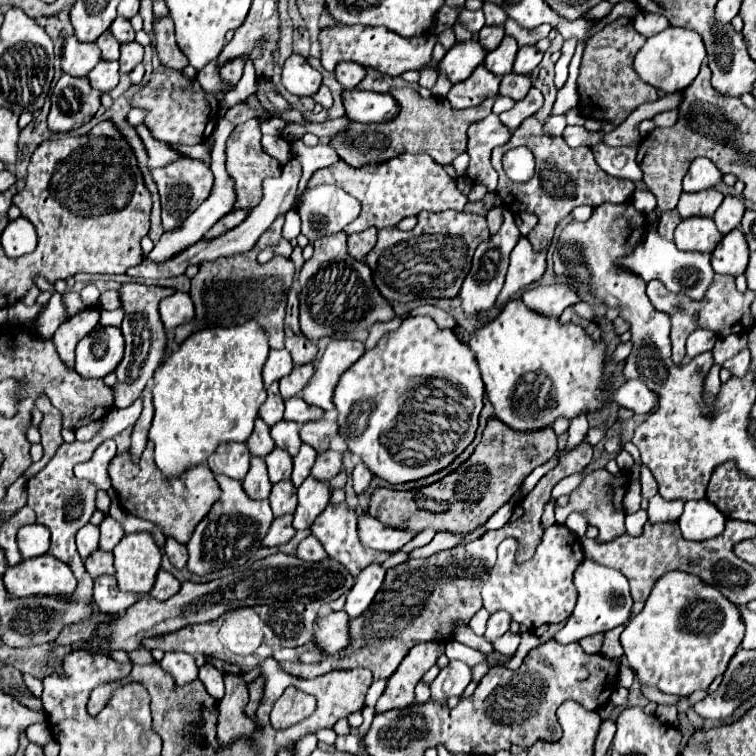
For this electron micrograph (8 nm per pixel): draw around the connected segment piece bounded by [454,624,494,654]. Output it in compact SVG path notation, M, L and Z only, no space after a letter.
M458 624L458 628L456 628L456 636L454 636L460 644L466 644L466 646L470 646L470 648L476 648L476 650L482 650L482 652L486 652L486 654L490 654L490 652L494 652L494 648L482 638L482 636L476 636L466 624Z

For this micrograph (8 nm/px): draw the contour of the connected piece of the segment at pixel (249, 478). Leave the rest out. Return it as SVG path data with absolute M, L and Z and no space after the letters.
M252 458L250 460L250 472L242 480L242 486L244 486L244 492L254 500L268 498L272 482L268 478L268 470L266 470L264 458Z

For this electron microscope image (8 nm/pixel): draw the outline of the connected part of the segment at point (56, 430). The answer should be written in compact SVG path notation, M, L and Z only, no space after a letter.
M38 402L36 404L36 408L44 414L44 420L42 420L42 424L40 424L40 432L42 432L42 446L44 446L44 456L42 456L42 460L40 462L36 462L36 464L32 464L26 472L24 472L24 476L34 476L36 472L40 472L48 462L50 462L50 458L56 454L56 450L60 448L60 444L64 442L62 440L62 414L60 412L50 412L50 410L46 410L46 408L42 408L42 402Z

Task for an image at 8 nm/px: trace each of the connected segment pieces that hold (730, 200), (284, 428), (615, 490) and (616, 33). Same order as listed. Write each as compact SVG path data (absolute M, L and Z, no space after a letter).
M726 196L714 214L714 222L718 226L718 232L728 234L730 230L738 228L744 210L746 210L744 204L736 196Z
M282 420L282 422L278 422L276 426L270 428L270 434L272 434L276 446L278 446L278 448L284 448L284 450L286 450L288 454L292 454L292 456L296 456L296 452L298 452L300 446L302 446L302 440L300 440L300 436L298 436L298 424L296 424L296 422L286 422L286 420Z
M606 468L590 472L584 478L584 482L570 494L570 502L566 506L556 506L556 522L564 524L564 520L568 518L570 512L584 512L584 518L588 520L588 524L592 524L600 530L598 542L614 540L616 536L626 532L626 514L622 508L622 498L628 490L628 484L630 484L630 476L626 470L620 470L620 474L610 474Z
M630 18L614 20L612 24L604 26L598 34L594 34L588 40L580 64L580 76L578 76L578 92L580 92L578 106L582 116L622 124L626 116L630 116L640 104L658 100L656 88L644 84L644 80L640 80L640 76L636 76L632 68L634 56L644 42L646 38L634 30Z

